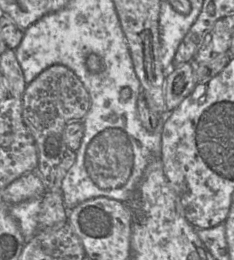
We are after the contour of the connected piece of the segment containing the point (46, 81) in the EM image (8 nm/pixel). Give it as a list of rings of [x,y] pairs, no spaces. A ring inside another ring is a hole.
[[[55,64],[42,71],[27,85],[21,101],[24,124],[37,147],[36,173],[46,192],[61,193],[63,179],[76,161],[76,152],[65,144],[64,128],[71,121],[84,119],[91,106],[90,95],[72,70]]]

